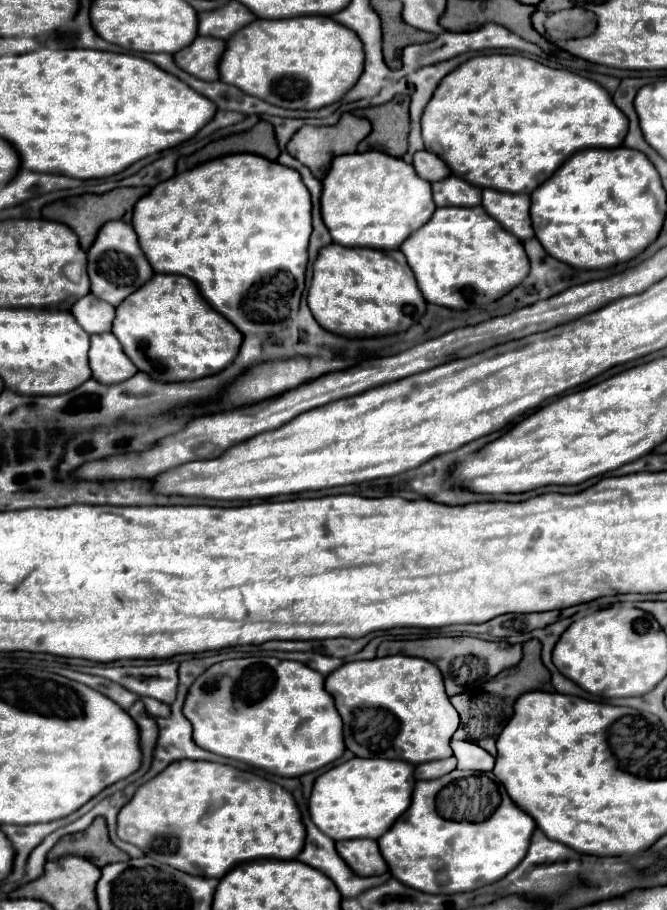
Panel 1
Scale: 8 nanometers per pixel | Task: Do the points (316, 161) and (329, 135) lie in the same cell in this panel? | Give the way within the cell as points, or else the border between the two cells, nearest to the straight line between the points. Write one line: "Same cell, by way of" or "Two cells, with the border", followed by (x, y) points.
Same cell, by way of (324, 148)

